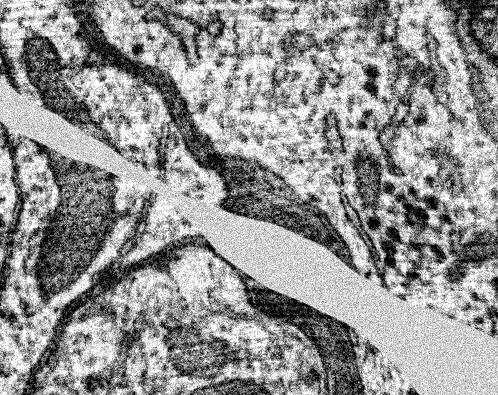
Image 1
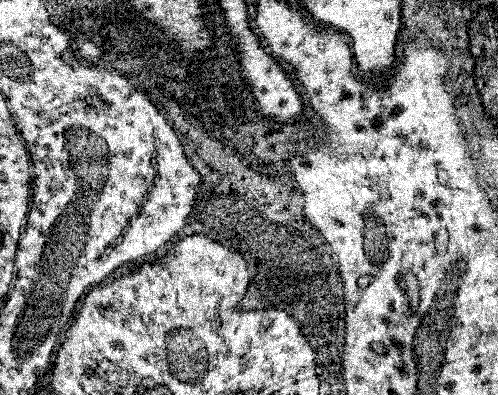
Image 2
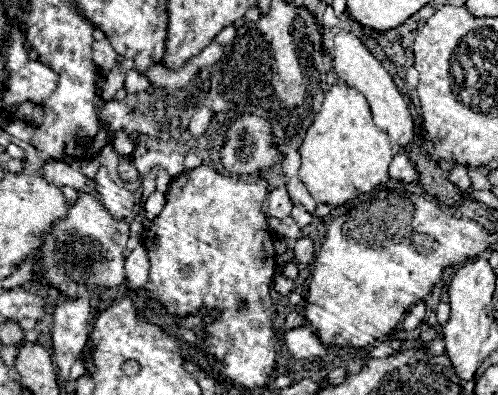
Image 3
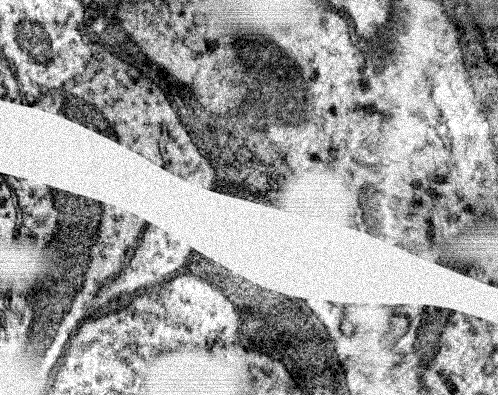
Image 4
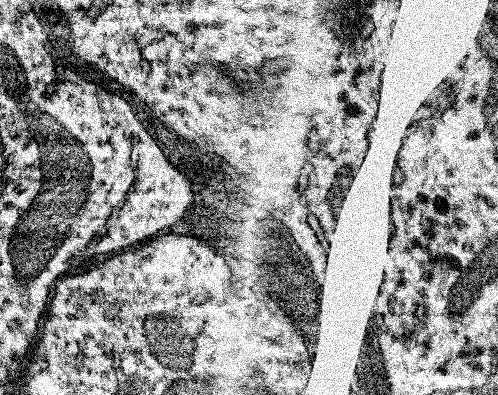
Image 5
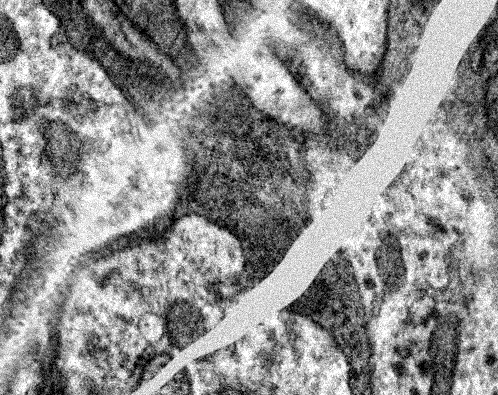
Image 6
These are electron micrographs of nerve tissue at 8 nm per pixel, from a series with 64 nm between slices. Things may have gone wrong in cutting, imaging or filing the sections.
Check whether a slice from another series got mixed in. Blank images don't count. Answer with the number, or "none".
3

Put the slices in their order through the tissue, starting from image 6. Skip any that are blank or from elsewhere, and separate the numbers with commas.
6, 2, 4, 5, 1

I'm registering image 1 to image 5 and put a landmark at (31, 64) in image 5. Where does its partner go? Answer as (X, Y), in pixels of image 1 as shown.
(63, 48)

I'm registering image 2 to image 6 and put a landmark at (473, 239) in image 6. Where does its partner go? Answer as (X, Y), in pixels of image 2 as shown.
(457, 224)

